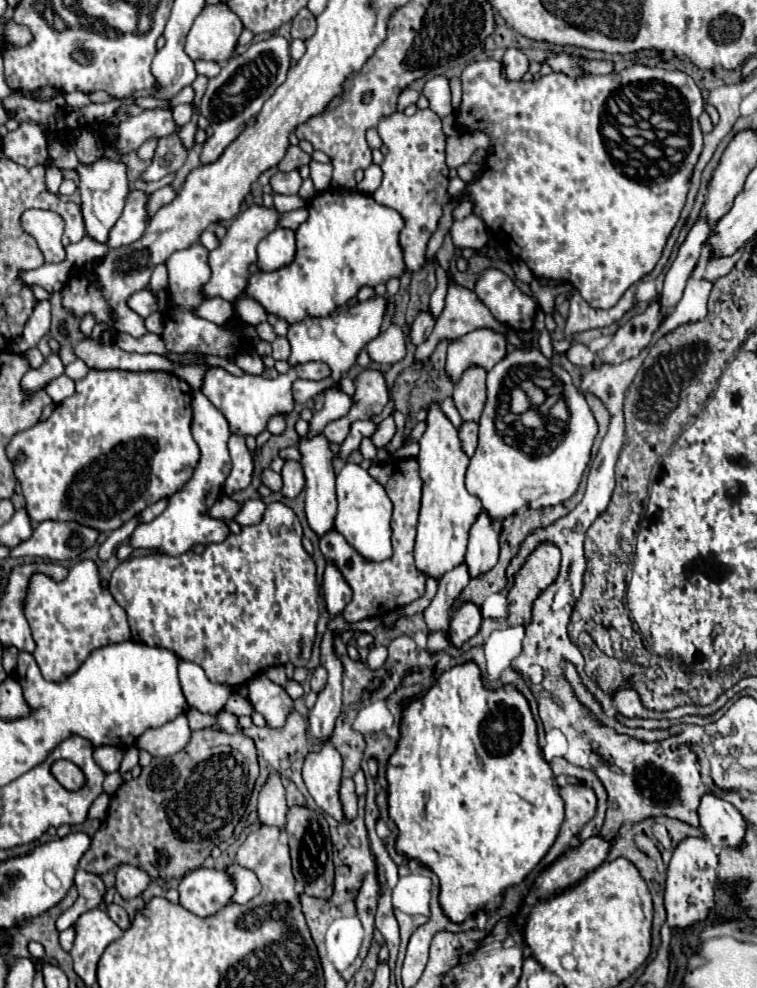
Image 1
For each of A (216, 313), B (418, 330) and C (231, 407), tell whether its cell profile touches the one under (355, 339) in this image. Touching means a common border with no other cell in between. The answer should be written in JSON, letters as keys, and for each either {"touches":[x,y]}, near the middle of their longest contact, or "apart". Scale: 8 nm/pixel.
{"A":"apart","B":"apart","C":{"touches":[309,380]}}

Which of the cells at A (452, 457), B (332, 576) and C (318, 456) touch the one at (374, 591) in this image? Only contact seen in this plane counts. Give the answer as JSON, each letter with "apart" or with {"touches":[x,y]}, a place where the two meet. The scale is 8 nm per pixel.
{"A":{"touches":[417,520]},"B":{"touches":[346,582]},"C":{"touches":[326,533]}}

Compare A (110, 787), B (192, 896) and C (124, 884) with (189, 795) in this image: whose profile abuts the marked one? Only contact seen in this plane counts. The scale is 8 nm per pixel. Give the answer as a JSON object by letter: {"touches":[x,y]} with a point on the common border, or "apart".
{"A":{"touches":[117,789]},"B":{"touches":[191,871]},"C":{"touches":[137,867]}}

